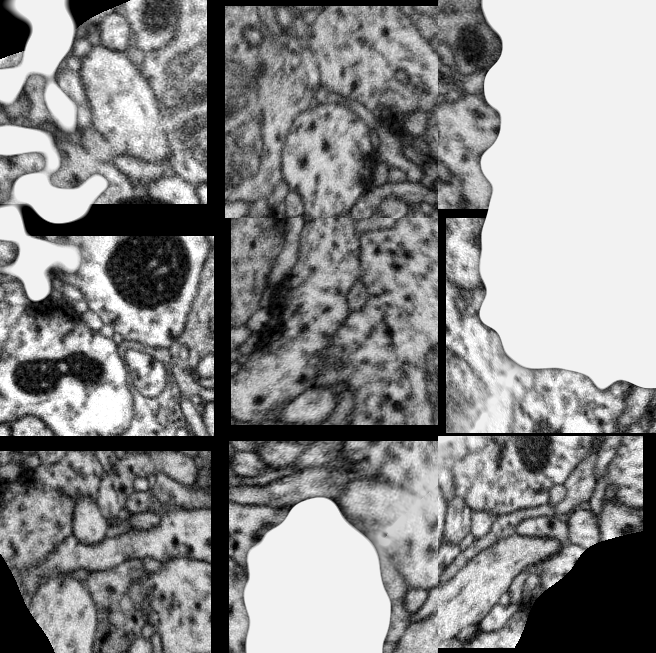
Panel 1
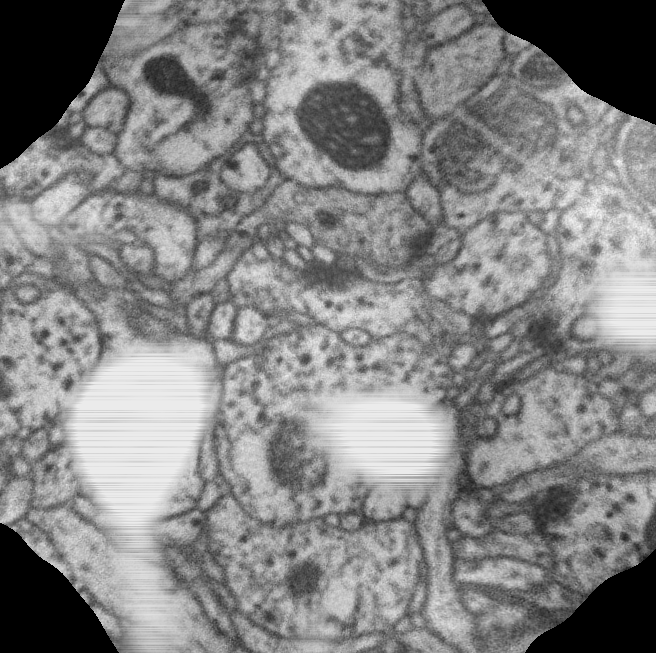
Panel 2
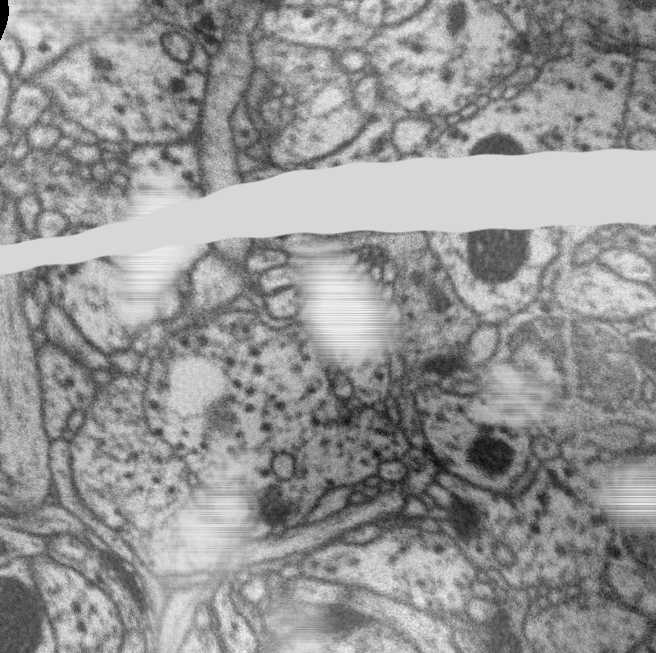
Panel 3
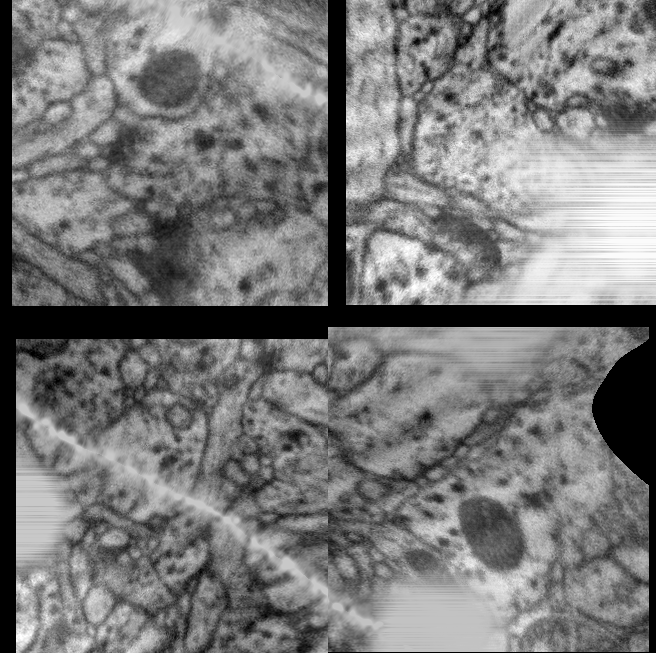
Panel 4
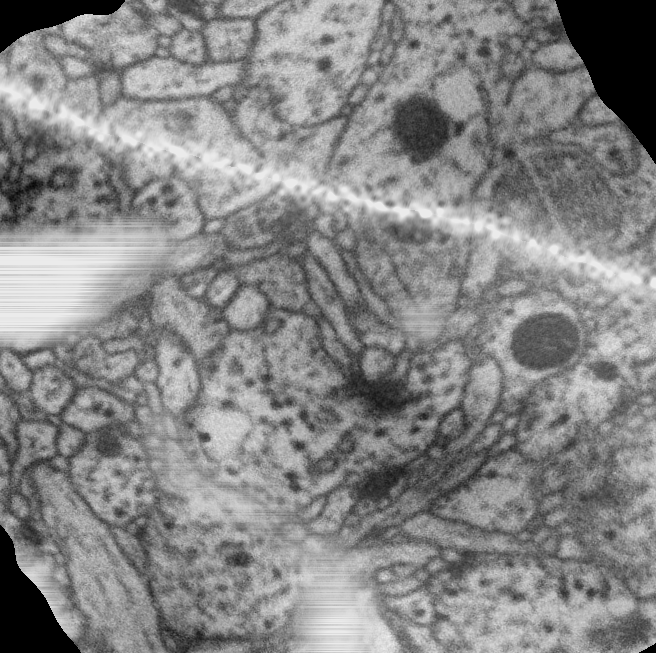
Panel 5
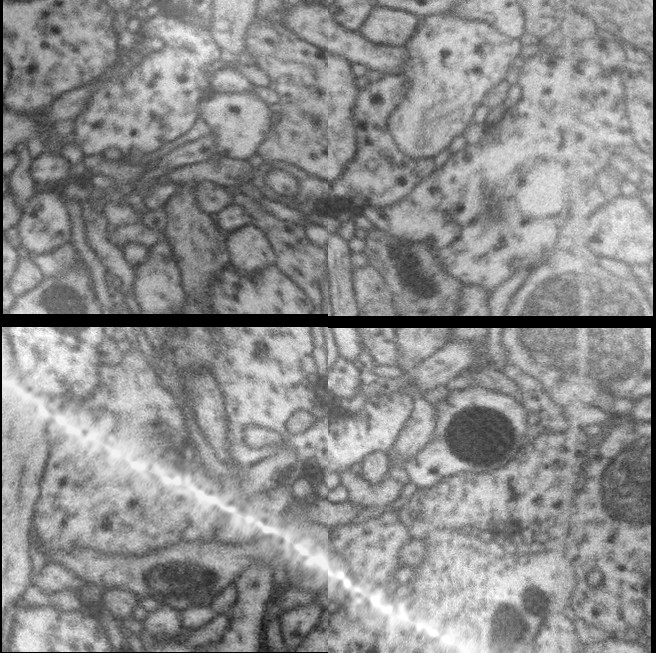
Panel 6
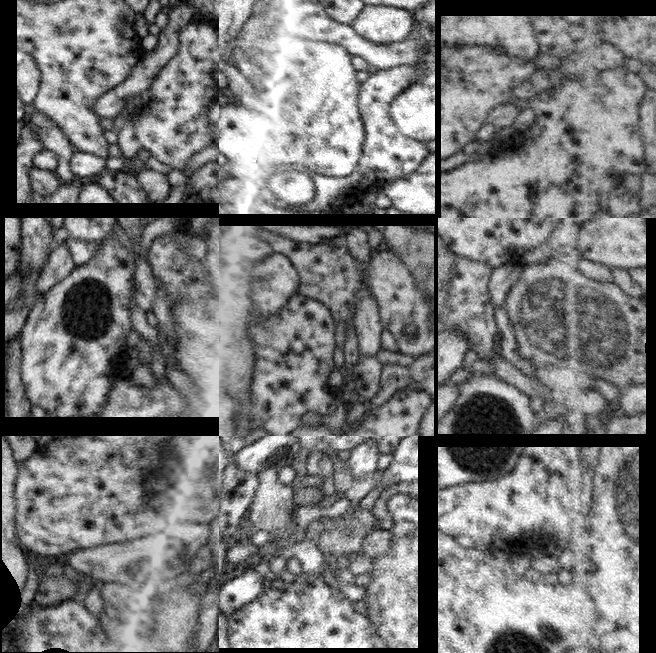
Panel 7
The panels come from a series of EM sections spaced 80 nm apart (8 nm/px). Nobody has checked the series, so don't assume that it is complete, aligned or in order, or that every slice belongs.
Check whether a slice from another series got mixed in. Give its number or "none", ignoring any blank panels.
none

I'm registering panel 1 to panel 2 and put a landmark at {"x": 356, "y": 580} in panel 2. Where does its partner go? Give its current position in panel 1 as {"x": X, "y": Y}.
{"x": 569, "y": 409}

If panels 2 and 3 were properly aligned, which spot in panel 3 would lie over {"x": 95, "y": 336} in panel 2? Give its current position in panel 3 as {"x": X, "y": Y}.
{"x": 179, "y": 128}

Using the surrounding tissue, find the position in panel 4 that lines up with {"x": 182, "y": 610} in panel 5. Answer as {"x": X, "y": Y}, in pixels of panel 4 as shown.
{"x": 423, "y": 160}

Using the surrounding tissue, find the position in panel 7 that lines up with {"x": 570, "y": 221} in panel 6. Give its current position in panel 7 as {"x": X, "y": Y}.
{"x": 561, "y": 228}

